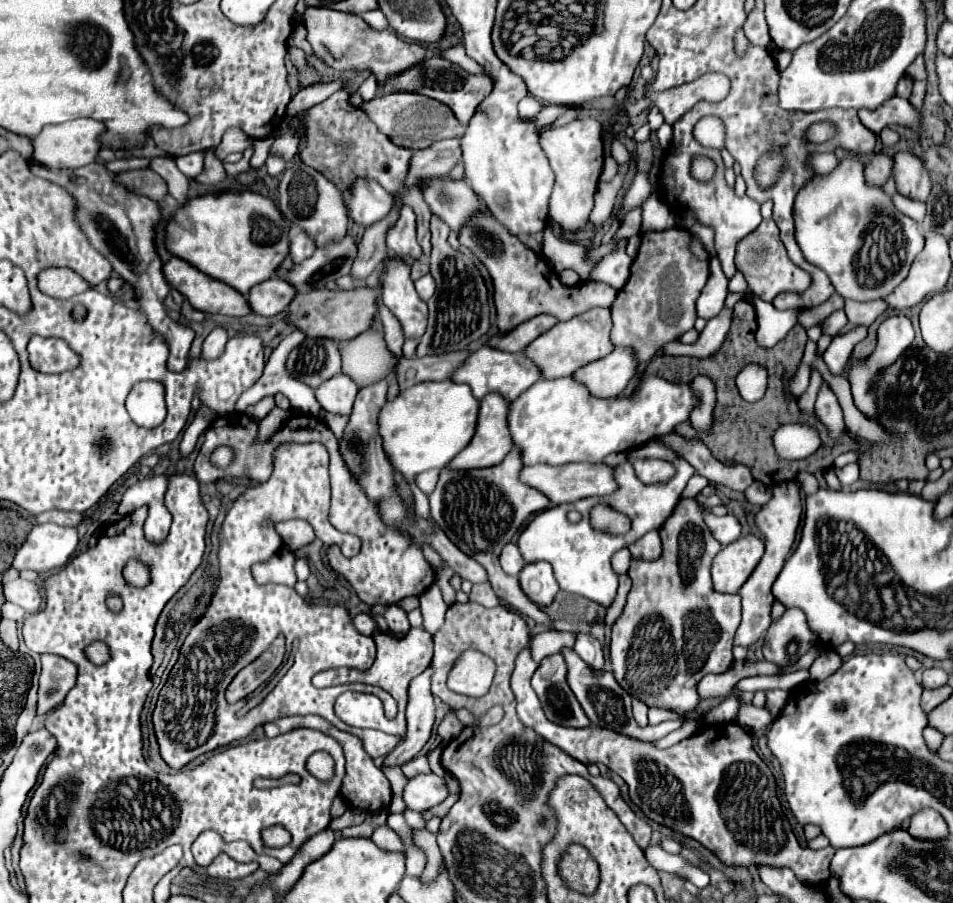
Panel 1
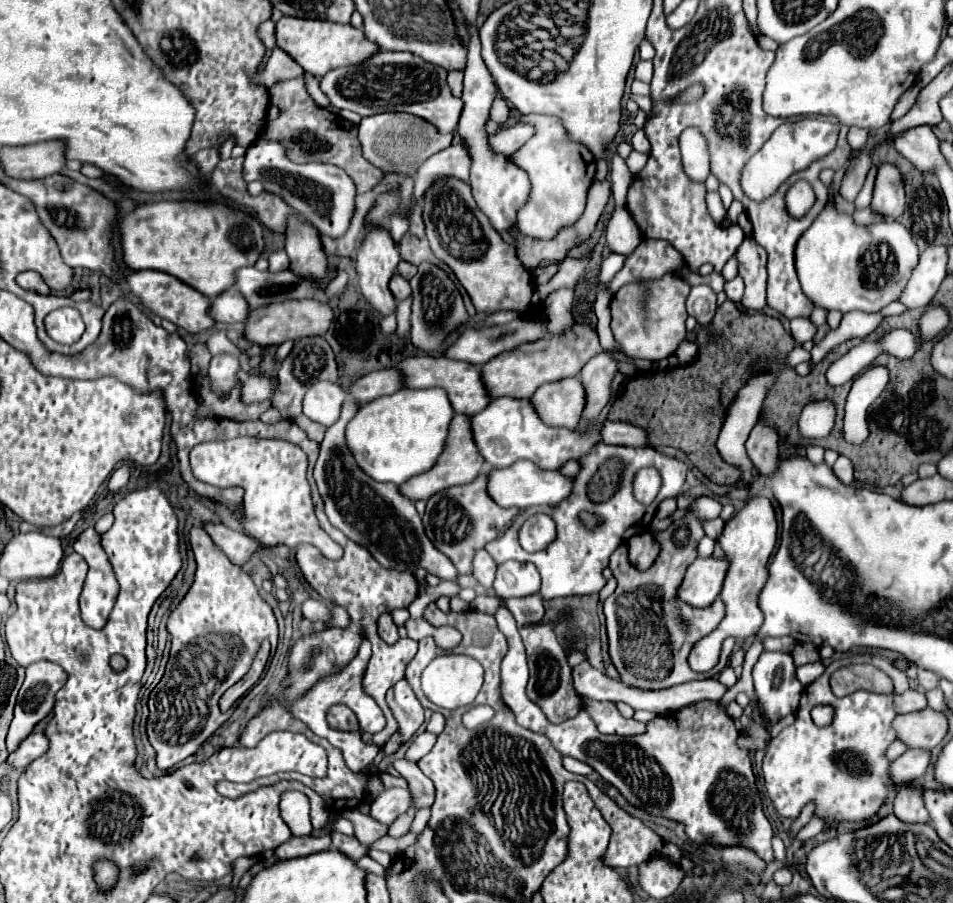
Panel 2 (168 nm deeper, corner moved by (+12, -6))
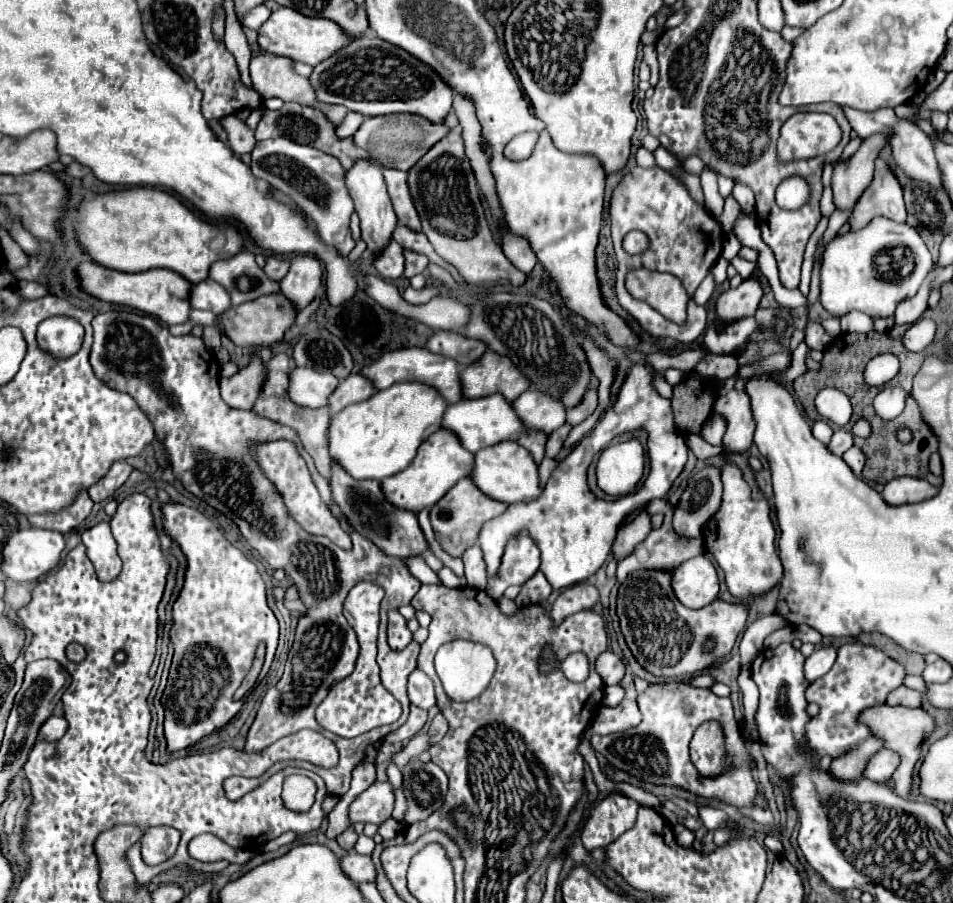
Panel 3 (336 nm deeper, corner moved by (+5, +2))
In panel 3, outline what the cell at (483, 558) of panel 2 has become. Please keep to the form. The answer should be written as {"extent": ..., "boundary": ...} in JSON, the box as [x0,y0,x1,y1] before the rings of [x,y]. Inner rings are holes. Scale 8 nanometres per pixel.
{"extent":[463,546,487,590],"boundary":[[[471,546],[463,552],[463,564],[465,564],[465,578],[471,588],[483,590],[487,586],[487,574],[485,574],[485,562],[481,558],[481,548]]]}

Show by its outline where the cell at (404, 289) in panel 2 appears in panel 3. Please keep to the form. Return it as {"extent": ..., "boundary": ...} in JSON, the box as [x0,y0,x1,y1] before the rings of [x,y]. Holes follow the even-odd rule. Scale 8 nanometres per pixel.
{"extent":[373,240,403,280],"boundary":[[[391,240],[381,252],[375,254],[373,264],[381,278],[385,280],[397,280],[403,276],[403,248]]]}

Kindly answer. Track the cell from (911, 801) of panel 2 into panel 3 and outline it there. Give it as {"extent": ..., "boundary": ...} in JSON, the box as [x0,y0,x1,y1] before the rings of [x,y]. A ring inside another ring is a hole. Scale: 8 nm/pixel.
{"extent":[859,706,935,796],"boundary":[[[873,706],[873,708],[867,708],[859,714],[859,722],[865,724],[873,736],[881,738],[883,740],[883,746],[897,752],[899,758],[901,758],[901,764],[897,766],[895,774],[893,774],[893,780],[895,780],[895,792],[899,796],[905,796],[909,794],[909,788],[911,788],[911,780],[913,780],[913,770],[915,770],[915,764],[921,756],[921,742],[925,736],[931,734],[935,722],[933,718],[921,710],[921,708],[905,708],[905,706]]]}

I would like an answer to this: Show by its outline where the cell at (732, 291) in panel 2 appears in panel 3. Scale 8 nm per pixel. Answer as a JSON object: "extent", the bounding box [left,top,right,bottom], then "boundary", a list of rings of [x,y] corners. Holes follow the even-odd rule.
{"extent":[731,256,755,280],"boundary":[[[735,256],[735,258],[731,260],[731,264],[735,266],[735,270],[739,272],[739,276],[741,276],[743,280],[749,278],[749,276],[753,274],[753,270],[755,270],[755,262],[749,262],[749,260],[741,258],[741,256]]]}

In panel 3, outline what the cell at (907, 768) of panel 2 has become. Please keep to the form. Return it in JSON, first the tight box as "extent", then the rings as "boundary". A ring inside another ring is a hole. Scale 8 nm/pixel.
{"extent":[863,748,897,784],"boundary":[[[881,748],[867,760],[863,776],[869,780],[875,780],[879,784],[885,784],[893,776],[895,768],[897,768],[897,754]]]}

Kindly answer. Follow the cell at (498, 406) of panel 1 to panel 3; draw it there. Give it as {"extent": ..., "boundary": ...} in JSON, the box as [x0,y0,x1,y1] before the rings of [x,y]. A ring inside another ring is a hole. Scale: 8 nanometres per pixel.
{"extent":[381,430,473,514],"boundary":[[[437,430],[423,442],[413,458],[413,462],[401,470],[401,474],[389,476],[381,480],[381,490],[385,494],[385,500],[393,504],[395,508],[409,510],[419,514],[423,508],[431,508],[437,504],[447,490],[457,484],[457,480],[469,476],[473,470],[473,454],[469,454],[455,438],[455,434],[449,434],[449,430]]]}

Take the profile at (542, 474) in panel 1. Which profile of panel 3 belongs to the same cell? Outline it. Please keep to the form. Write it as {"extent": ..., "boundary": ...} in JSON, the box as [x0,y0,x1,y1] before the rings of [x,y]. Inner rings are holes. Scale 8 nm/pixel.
{"extent":[471,440,541,504],"boundary":[[[513,440],[481,448],[475,454],[475,468],[471,472],[471,478],[477,484],[477,488],[483,490],[483,494],[505,504],[527,502],[541,494],[539,478],[537,478],[537,464],[533,462],[533,458],[529,458],[529,452]]]}

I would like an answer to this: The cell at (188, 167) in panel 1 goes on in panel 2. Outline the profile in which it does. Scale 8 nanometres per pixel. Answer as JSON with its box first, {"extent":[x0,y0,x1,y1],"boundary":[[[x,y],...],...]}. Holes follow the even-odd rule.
{"extent":[242,138,356,236],"boundary":[[[260,138],[246,150],[242,176],[246,182],[260,180],[266,192],[282,196],[300,216],[312,222],[324,236],[344,236],[356,212],[356,186],[344,170],[338,170],[338,166],[330,164],[294,164],[284,156],[282,146],[274,140]]]}

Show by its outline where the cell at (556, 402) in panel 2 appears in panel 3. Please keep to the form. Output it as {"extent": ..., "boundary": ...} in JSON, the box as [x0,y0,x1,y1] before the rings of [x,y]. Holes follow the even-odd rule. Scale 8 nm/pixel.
{"extent":[511,390,565,434],"boundary":[[[535,390],[523,392],[517,400],[513,400],[511,408],[527,430],[551,434],[565,422],[565,408],[561,406],[561,402],[553,402],[551,398],[545,398],[545,394],[537,394]]]}

